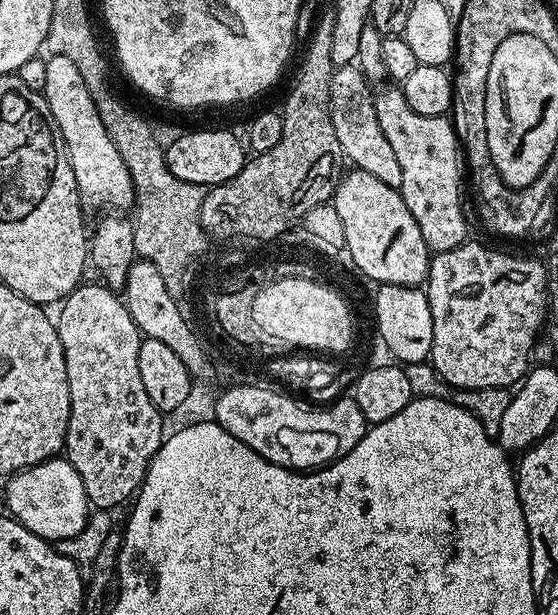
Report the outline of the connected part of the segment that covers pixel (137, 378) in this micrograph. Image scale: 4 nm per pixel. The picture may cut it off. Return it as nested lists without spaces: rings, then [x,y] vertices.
[[[81,283],[79,288],[74,289],[69,296],[64,297],[58,308],[60,320],[58,316],[55,321],[56,333],[62,342],[62,350],[66,358],[66,378],[70,386],[70,422],[68,423],[68,433],[64,439],[64,446],[66,459],[74,466],[74,470],[78,470],[78,478],[82,478],[82,486],[86,486],[89,505],[93,509],[116,510],[119,504],[126,503],[125,505],[127,505],[137,495],[140,485],[144,483],[144,475],[148,473],[150,462],[159,450],[160,445],[165,441],[162,436],[163,418],[162,413],[154,406],[154,402],[150,402],[150,394],[146,394],[146,386],[142,386],[142,374],[138,374],[138,350],[140,349],[142,333],[136,327],[134,318],[130,318],[130,310],[124,305],[123,299],[115,291],[105,287],[103,283],[88,283]]]

